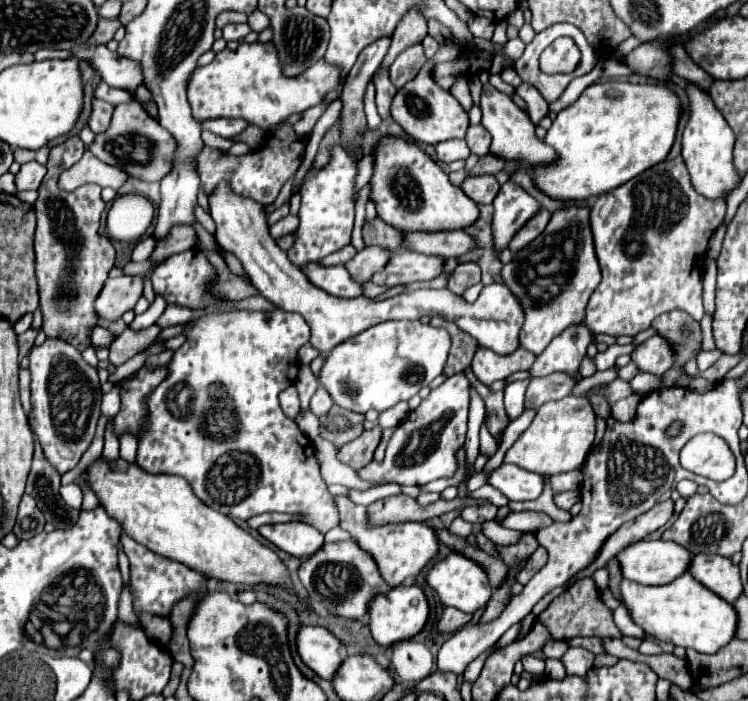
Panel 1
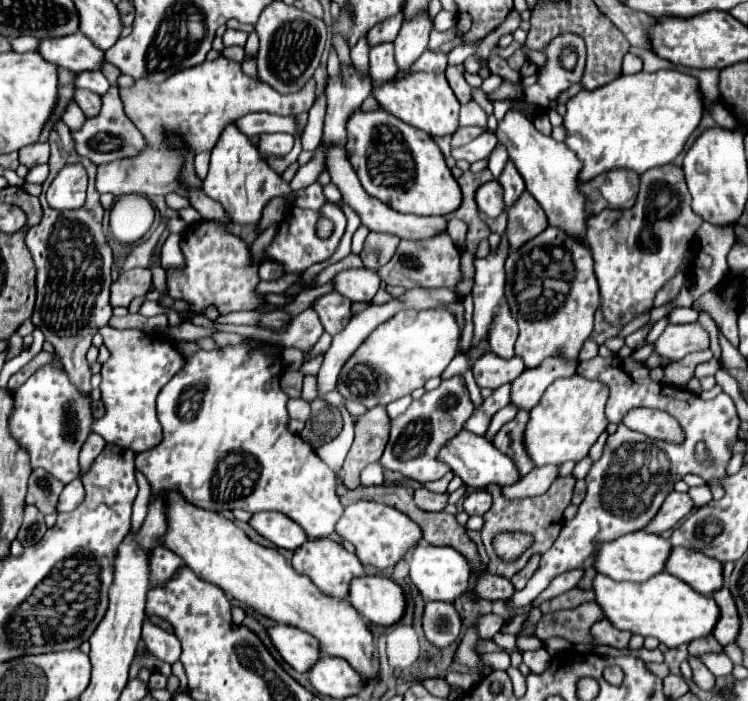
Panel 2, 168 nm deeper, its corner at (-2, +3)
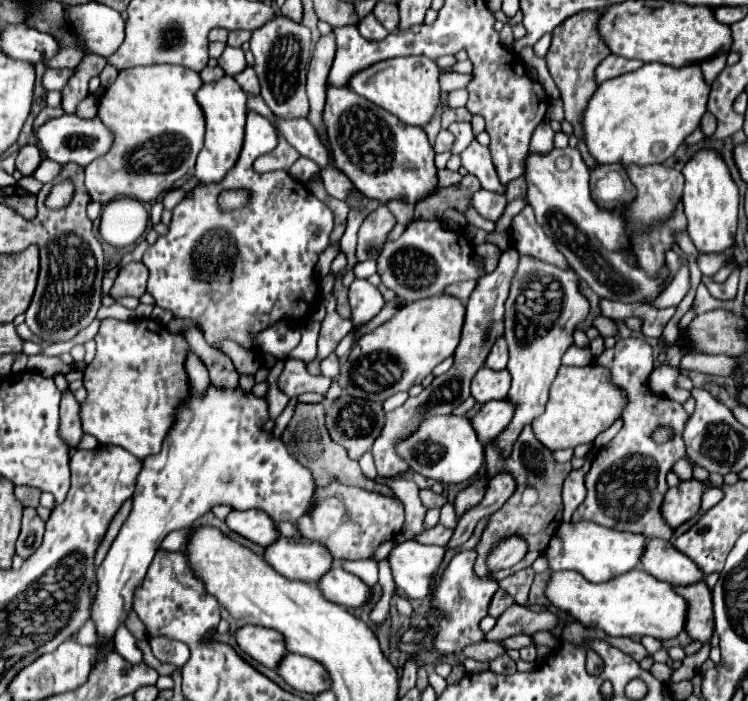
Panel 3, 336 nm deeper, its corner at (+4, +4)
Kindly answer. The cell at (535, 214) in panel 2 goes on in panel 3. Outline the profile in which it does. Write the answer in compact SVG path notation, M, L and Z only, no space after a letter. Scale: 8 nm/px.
M524 176L508 182L508 186L506 186L506 198L508 198L508 202L512 202L514 198L524 196L524 194L526 194L526 180L524 180Z

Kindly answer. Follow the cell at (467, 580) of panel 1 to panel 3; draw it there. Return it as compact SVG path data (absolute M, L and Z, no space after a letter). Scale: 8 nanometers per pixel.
M414 540L398 544L390 556L390 570L396 588L406 592L408 598L426 598L430 588L430 576L440 570L444 560L442 546L424 546Z

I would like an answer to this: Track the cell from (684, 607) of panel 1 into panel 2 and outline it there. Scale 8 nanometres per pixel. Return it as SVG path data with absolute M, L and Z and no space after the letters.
M670 573L656 575L646 583L612 581L606 575L596 575L594 591L598 605L618 629L638 633L642 637L652 635L666 647L678 647L682 643L712 635L720 619L720 607L712 597L696 593L688 583L674 579Z

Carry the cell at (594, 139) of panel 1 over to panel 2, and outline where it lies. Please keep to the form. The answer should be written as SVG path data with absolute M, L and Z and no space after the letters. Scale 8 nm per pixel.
M640 71L634 75L620 75L616 81L610 81L592 91L580 91L578 95L568 99L562 123L562 127L566 129L564 143L582 161L582 171L578 177L580 183L586 183L612 169L630 169L642 175L644 171L668 165L678 157L686 139L698 127L702 111L704 107L698 97L698 81L690 75L678 71L656 71L656 73Z

